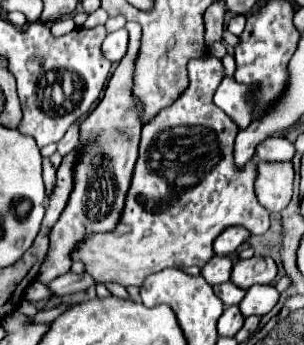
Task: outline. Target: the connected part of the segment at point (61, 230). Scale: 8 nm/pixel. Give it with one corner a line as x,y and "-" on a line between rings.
128,21
126,29
130,33
128,51
110,77
102,101
80,123
80,163
76,163
76,183
66,209
62,211
58,223
52,227
50,251
38,275
38,281
42,283
50,283
52,279
68,273
72,265
70,251
74,245
84,235
96,231
112,231
124,207
124,197
130,187
132,169
138,157
138,141
142,129
140,115
136,115
136,99
132,99
132,67
140,51
142,29
134,21

